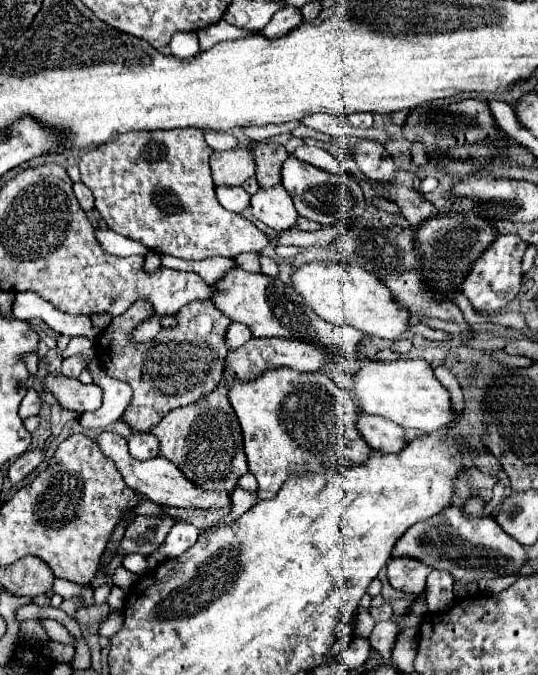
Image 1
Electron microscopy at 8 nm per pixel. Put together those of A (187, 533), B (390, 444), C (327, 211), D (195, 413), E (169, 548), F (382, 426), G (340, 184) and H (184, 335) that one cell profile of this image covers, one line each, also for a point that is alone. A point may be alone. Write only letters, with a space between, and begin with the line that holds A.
A E
B F
C G
D
H

